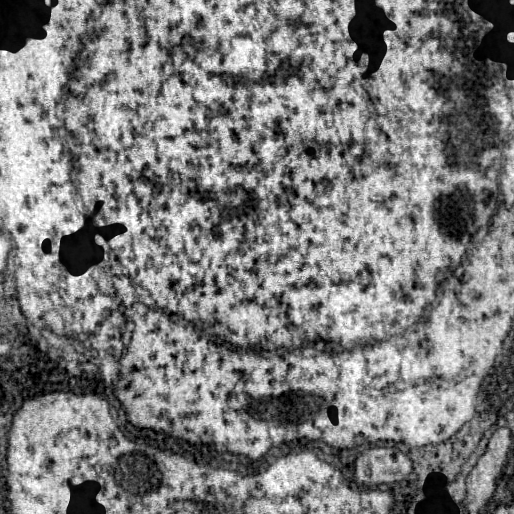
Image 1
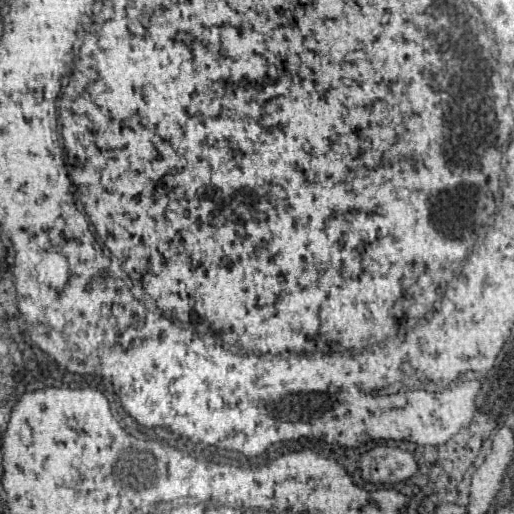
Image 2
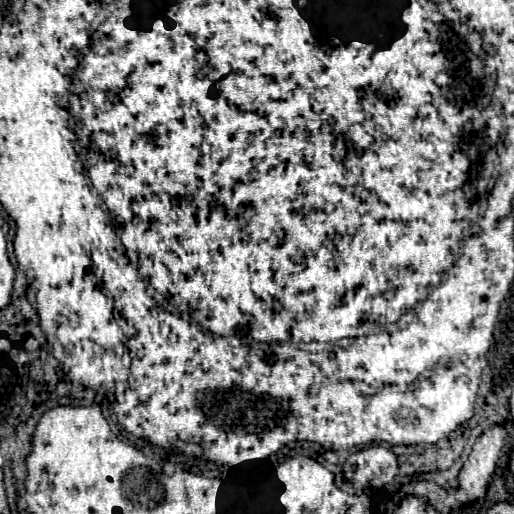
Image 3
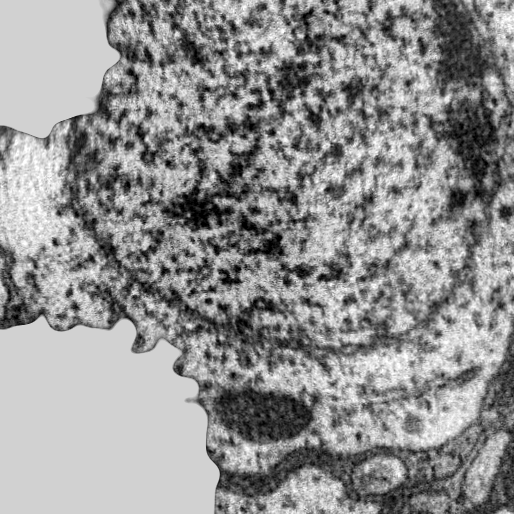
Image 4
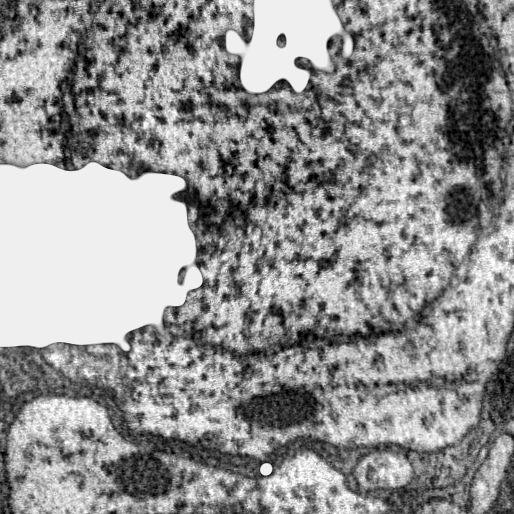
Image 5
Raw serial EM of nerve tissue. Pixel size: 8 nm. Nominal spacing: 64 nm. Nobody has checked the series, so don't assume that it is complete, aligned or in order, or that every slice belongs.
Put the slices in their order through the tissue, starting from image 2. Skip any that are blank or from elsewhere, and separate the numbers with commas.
2, 1, 5, 4, 3

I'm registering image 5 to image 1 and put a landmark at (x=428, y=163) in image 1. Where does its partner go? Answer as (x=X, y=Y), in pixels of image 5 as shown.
(x=429, y=157)

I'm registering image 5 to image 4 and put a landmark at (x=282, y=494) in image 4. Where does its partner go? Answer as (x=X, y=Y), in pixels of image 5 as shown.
(x=281, y=482)

